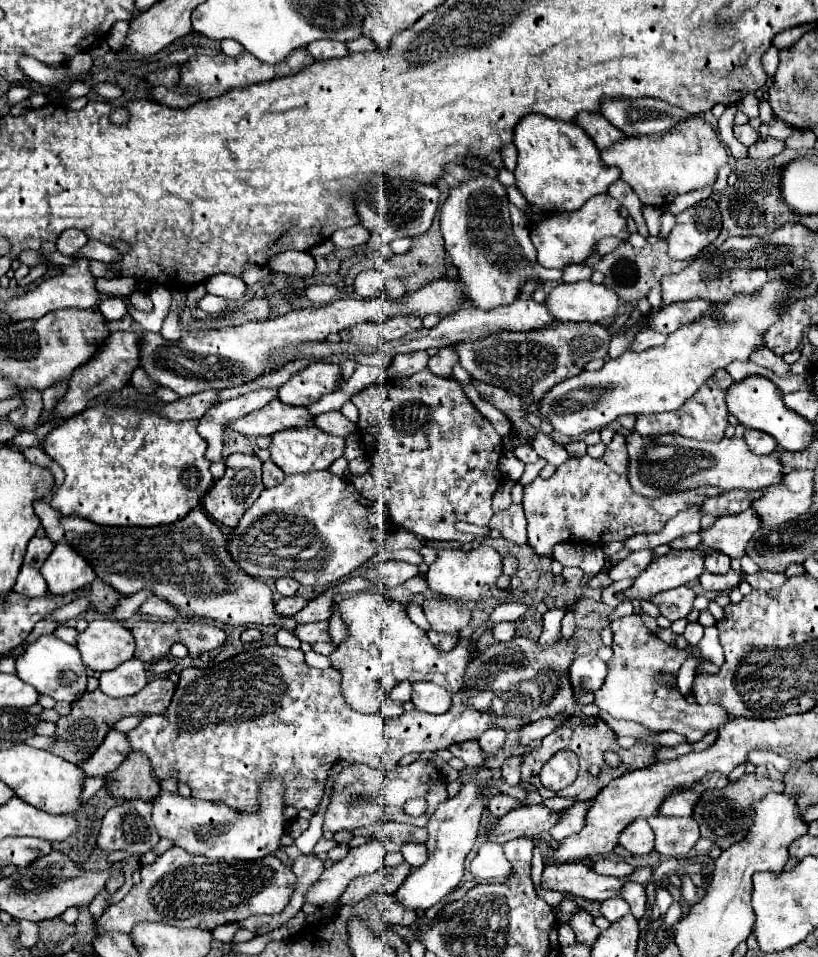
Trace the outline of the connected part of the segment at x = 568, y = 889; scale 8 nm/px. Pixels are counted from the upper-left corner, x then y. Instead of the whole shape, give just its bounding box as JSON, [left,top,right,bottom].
[539,862,653,902]

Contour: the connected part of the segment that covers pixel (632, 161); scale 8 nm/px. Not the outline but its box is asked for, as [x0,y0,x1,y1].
[601,118,729,206]

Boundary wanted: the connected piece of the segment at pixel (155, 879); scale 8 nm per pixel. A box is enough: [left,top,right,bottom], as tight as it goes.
[93,846,297,934]

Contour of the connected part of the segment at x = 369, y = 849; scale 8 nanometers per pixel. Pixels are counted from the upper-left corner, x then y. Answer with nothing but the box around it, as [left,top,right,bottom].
[305,838,383,908]

